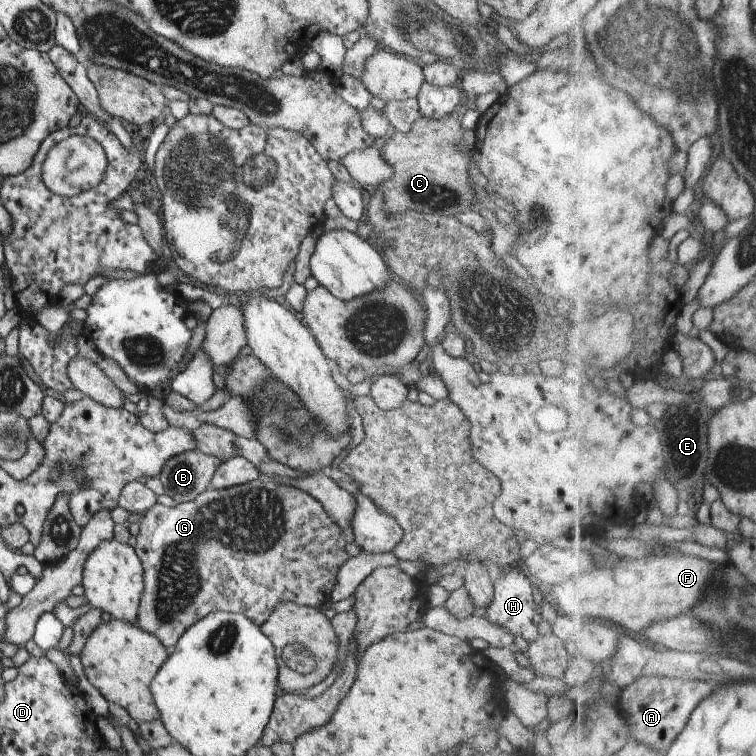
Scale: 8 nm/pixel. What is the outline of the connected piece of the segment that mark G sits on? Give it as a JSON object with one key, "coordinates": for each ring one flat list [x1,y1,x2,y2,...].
{"coordinates":[[259,480,231,486,225,489,206,489,193,500,177,503,173,508,166,508,161,504,155,504,139,518,140,530,135,536,135,546,132,550,137,556,142,567,142,592,138,601,136,611,136,624,140,630,151,634,164,648,171,648,177,643,180,635,190,628,195,622,204,618,207,614,217,613,240,613,252,624,259,627,272,609,282,601,288,601,295,605,306,605,317,607,325,605,330,599,339,568,348,560,348,553,345,551,345,538,339,526,327,515,323,506,315,501,309,494,294,487,276,484,272,480]]}

